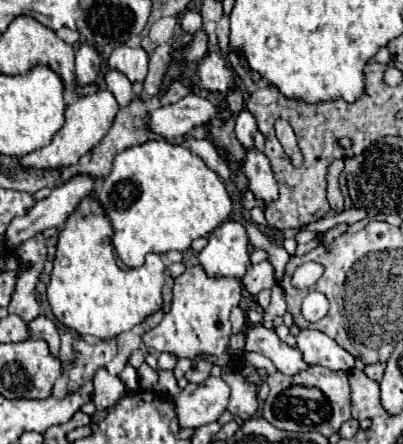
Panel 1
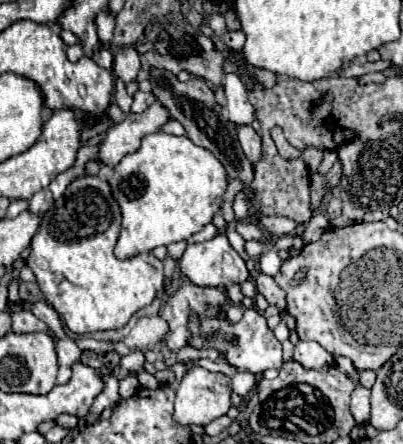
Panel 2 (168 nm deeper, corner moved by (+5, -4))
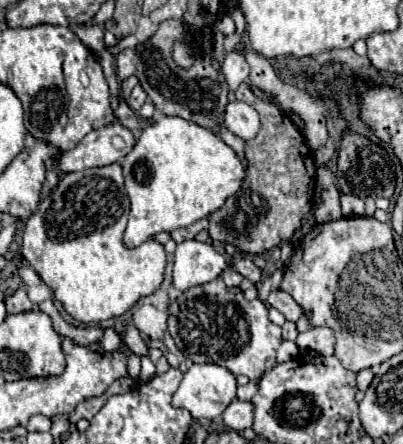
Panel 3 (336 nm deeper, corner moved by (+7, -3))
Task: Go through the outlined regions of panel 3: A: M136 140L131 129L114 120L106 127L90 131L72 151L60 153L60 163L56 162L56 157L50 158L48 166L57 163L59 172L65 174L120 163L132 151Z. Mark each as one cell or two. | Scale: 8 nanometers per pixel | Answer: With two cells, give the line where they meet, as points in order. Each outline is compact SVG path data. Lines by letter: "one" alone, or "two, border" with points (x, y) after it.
A: one

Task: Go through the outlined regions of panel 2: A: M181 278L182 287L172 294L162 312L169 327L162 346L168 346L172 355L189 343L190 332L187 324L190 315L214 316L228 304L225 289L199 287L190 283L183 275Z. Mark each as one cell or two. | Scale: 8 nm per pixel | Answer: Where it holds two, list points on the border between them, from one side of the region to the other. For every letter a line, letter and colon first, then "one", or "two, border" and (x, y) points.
A: one

